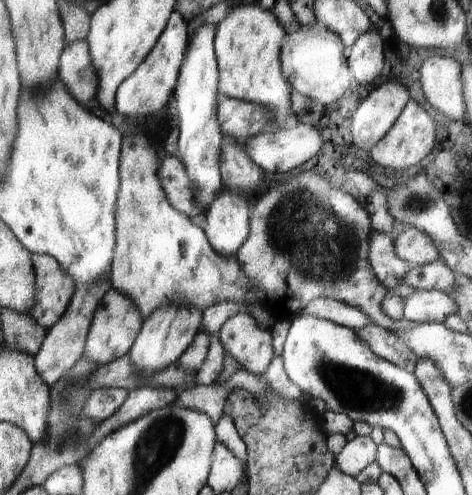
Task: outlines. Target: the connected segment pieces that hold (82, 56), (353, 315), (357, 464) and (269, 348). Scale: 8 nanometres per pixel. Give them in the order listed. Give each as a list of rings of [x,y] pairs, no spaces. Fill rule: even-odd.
[[[89,40],[67,46],[61,58],[60,78],[80,102],[98,98],[101,76],[95,65]]]
[[[319,298],[310,304],[304,305],[296,315],[310,315],[319,319],[326,319],[333,323],[347,326],[352,330],[358,330],[372,323],[360,309],[349,304],[340,303],[339,300],[329,298]]]
[[[355,437],[345,444],[334,459],[338,468],[341,468],[348,476],[355,477],[376,460],[376,453],[377,444],[372,437]]]
[[[235,314],[220,333],[225,349],[242,369],[256,376],[268,370],[275,355],[271,331],[258,327],[251,314]]]

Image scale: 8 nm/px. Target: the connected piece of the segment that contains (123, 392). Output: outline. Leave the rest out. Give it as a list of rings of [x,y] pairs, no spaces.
[[[117,386],[94,390],[81,410],[84,417],[103,423],[111,419],[127,403],[131,391]]]

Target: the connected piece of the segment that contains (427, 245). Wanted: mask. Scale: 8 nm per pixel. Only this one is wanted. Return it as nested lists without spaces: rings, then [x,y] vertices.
[[[410,228],[393,237],[397,255],[409,265],[422,266],[440,258],[440,252],[433,243],[432,236],[417,228]]]

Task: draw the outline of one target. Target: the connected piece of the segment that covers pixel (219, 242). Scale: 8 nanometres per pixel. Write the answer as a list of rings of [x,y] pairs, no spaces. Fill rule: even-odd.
[[[228,189],[213,202],[207,215],[207,232],[212,246],[224,256],[236,256],[249,235],[248,200],[242,192]]]

